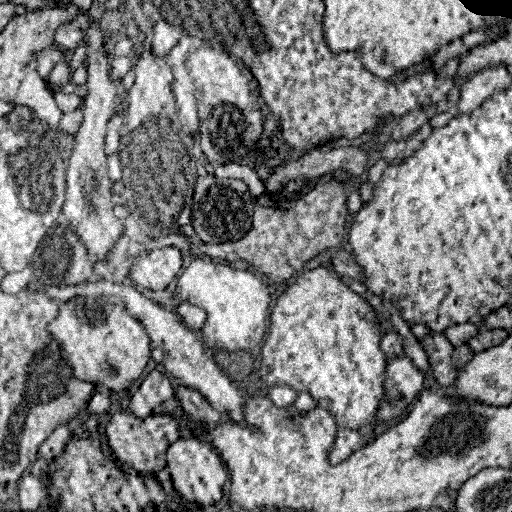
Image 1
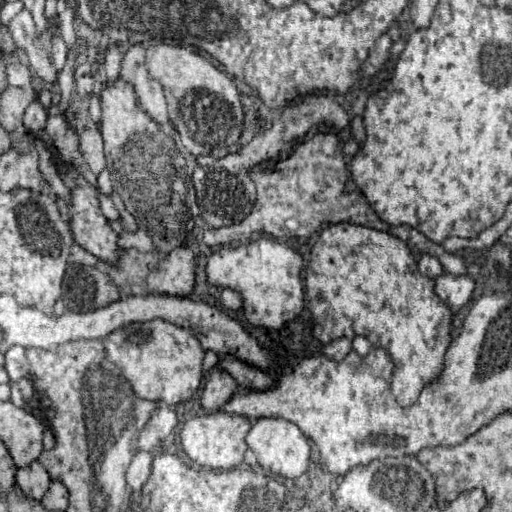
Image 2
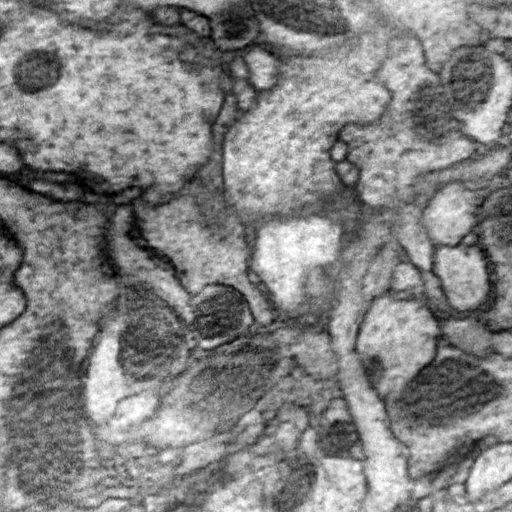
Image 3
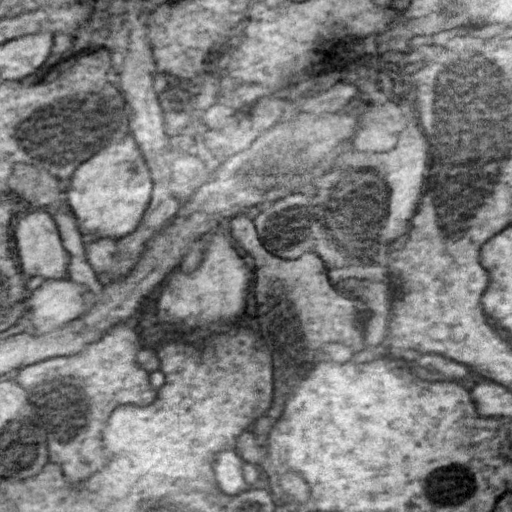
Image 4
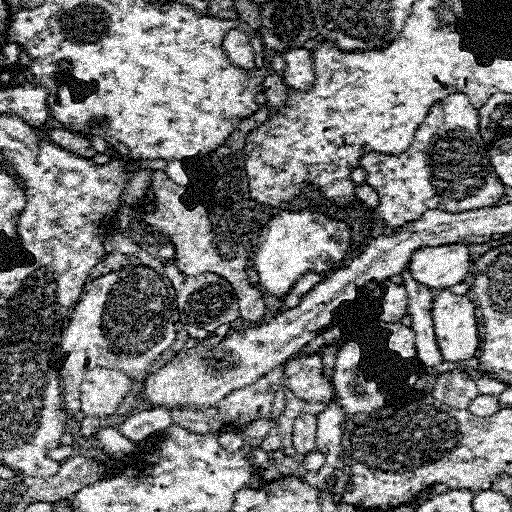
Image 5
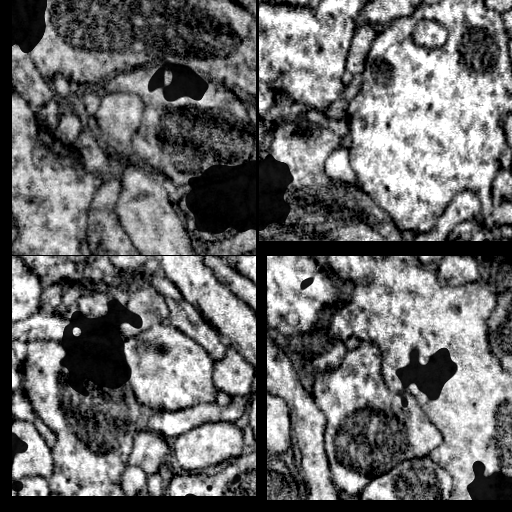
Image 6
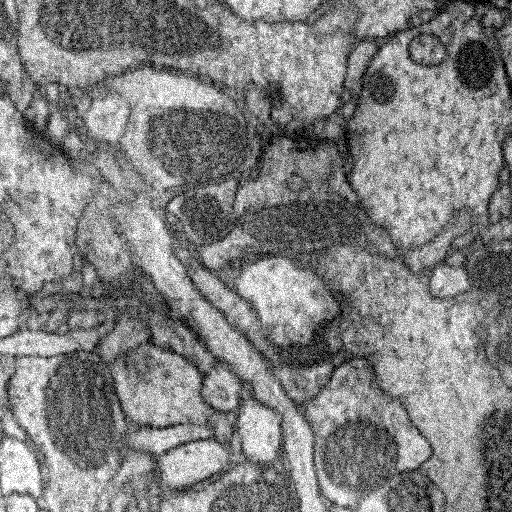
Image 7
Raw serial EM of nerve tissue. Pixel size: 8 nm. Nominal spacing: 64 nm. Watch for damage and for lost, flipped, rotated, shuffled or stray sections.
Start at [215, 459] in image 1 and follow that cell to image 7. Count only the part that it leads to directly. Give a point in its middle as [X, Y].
[261, 427]

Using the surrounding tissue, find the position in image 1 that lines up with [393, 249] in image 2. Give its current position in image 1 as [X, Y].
[365, 317]

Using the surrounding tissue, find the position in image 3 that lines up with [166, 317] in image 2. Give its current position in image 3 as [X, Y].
[351, 347]

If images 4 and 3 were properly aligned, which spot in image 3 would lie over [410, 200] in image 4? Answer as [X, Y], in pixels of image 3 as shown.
[98, 350]

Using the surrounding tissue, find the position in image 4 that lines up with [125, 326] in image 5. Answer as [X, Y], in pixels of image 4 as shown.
[365, 194]

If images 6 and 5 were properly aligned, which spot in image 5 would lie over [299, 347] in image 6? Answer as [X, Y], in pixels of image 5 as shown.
[361, 231]

